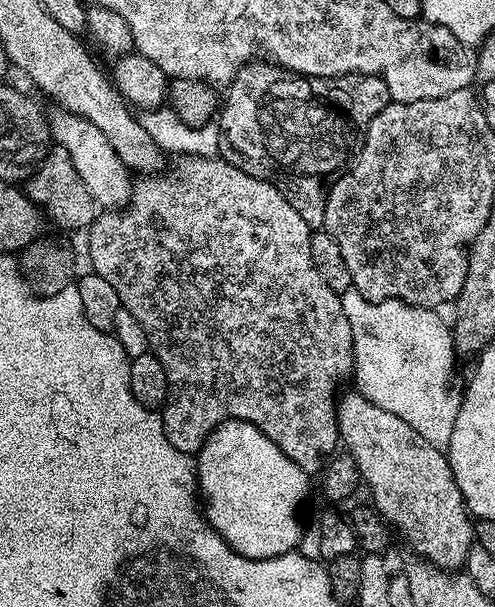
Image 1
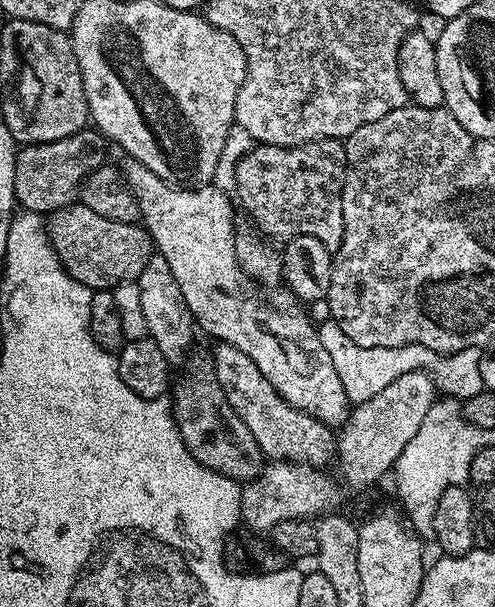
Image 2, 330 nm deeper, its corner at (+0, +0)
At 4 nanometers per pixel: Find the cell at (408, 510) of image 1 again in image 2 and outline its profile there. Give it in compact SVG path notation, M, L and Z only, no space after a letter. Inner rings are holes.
M131 158L125 159L122 164L122 175L124 180L132 187L133 194L138 198L138 206L140 207L140 220L143 227L147 228L148 233L152 236L152 243L155 251L162 257L166 258L166 262L170 265L170 274L174 274L174 282L178 282L178 286L182 289L182 298L186 298L186 306L190 310L195 327L200 328L204 332L209 332L213 336L213 341L221 344L233 344L238 350L242 350L242 354L246 354L246 358L250 358L250 362L254 362L254 366L258 366L258 370L262 370L262 374L266 374L266 382L270 382L270 386L274 386L274 390L278 390L278 394L282 394L282 398L286 398L286 402L290 402L290 406L294 406L298 410L302 410L306 414L310 414L314 418L318 418L324 424L329 426L343 425L348 419L350 411L350 401L346 390L342 386L342 380L338 378L338 372L334 370L334 364L330 362L330 356L326 354L326 350L320 341L320 333L310 323L308 313L302 307L301 301L297 300L291 292L281 290L276 296L276 304L263 304L250 289L244 285L246 281L246 273L240 266L240 259L236 257L236 241L237 233L232 233L236 228L236 212L233 201L230 199L229 193L222 192L215 186L177 186L170 184L168 181L158 178L158 174L154 174L154 170L146 170L146 166L142 166L142 162Z

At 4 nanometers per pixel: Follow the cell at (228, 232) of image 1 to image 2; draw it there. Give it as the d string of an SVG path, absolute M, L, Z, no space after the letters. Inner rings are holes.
M207 367L204 368L196 368L189 376L182 377L176 393L175 388L171 393L170 407L176 419L176 429L186 450L190 450L202 466L237 482L253 480L260 475L266 457L260 451L258 442L254 442L254 434L246 430L246 422L242 422L242 418L234 414L234 406L226 402L226 394L215 375Z

